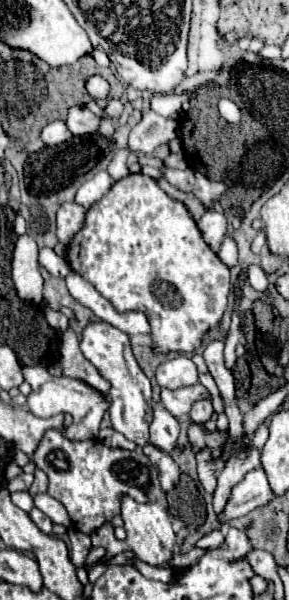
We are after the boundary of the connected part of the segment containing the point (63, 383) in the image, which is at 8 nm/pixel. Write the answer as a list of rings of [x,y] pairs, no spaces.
[[[24,366],[22,368],[24,380],[32,386],[32,392],[26,396],[26,408],[38,416],[38,418],[50,418],[56,414],[72,414],[74,424],[64,428],[64,436],[68,440],[88,440],[94,438],[100,430],[100,420],[104,412],[108,410],[108,400],[88,384],[74,380],[74,378],[64,378],[64,376],[52,376],[48,368],[44,366]]]

